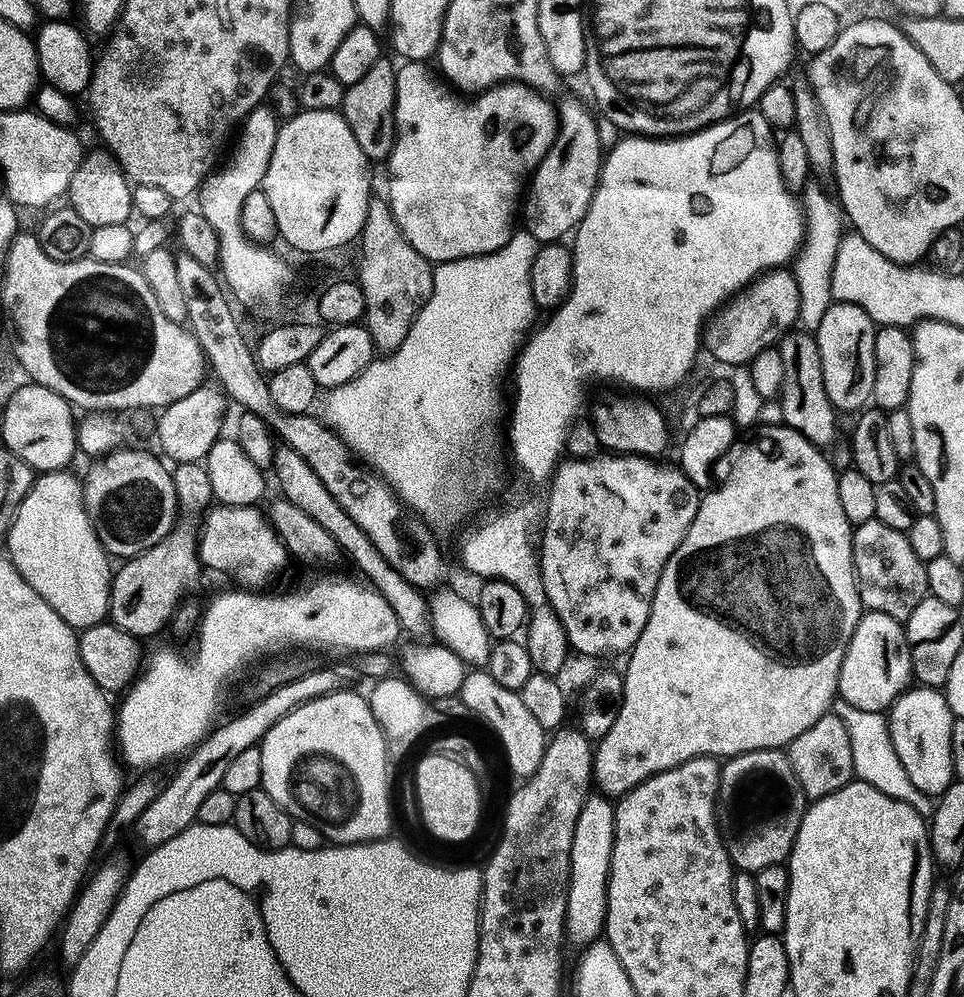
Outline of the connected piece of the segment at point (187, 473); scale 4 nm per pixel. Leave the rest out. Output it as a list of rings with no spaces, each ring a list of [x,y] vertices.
[[[200,462],[176,464],[171,469],[176,490],[176,503],[182,506],[182,515],[172,529],[150,550],[125,559],[121,568],[115,569],[112,577],[112,597],[108,599],[111,623],[118,625],[132,636],[145,638],[165,630],[176,613],[184,596],[200,580],[202,563],[198,551],[198,517],[213,503],[210,474]]]

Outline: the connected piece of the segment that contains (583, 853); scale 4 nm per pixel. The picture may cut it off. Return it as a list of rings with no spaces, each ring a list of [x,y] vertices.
[[[603,794],[589,795],[578,814],[578,822],[574,826],[574,842],[570,846],[568,901],[564,915],[564,930],[569,941],[591,942],[604,931],[615,821],[616,810],[613,801]]]

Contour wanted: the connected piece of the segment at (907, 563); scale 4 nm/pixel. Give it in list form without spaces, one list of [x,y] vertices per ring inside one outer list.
[[[881,520],[855,525],[852,530],[852,557],[858,582],[860,603],[869,612],[890,614],[890,618],[907,622],[910,614],[928,597],[926,561],[910,546],[907,532],[894,530]]]

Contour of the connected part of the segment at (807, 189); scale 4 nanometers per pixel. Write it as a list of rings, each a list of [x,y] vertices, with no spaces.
[[[812,176],[809,177],[800,192],[800,201],[805,218],[805,232],[800,247],[794,256],[792,271],[799,290],[799,321],[806,326],[821,321],[825,310],[833,303],[831,272],[840,238],[845,229],[845,227],[843,228],[845,224],[843,208],[839,201],[834,199],[833,195],[831,198],[823,188],[825,188],[824,182]]]

